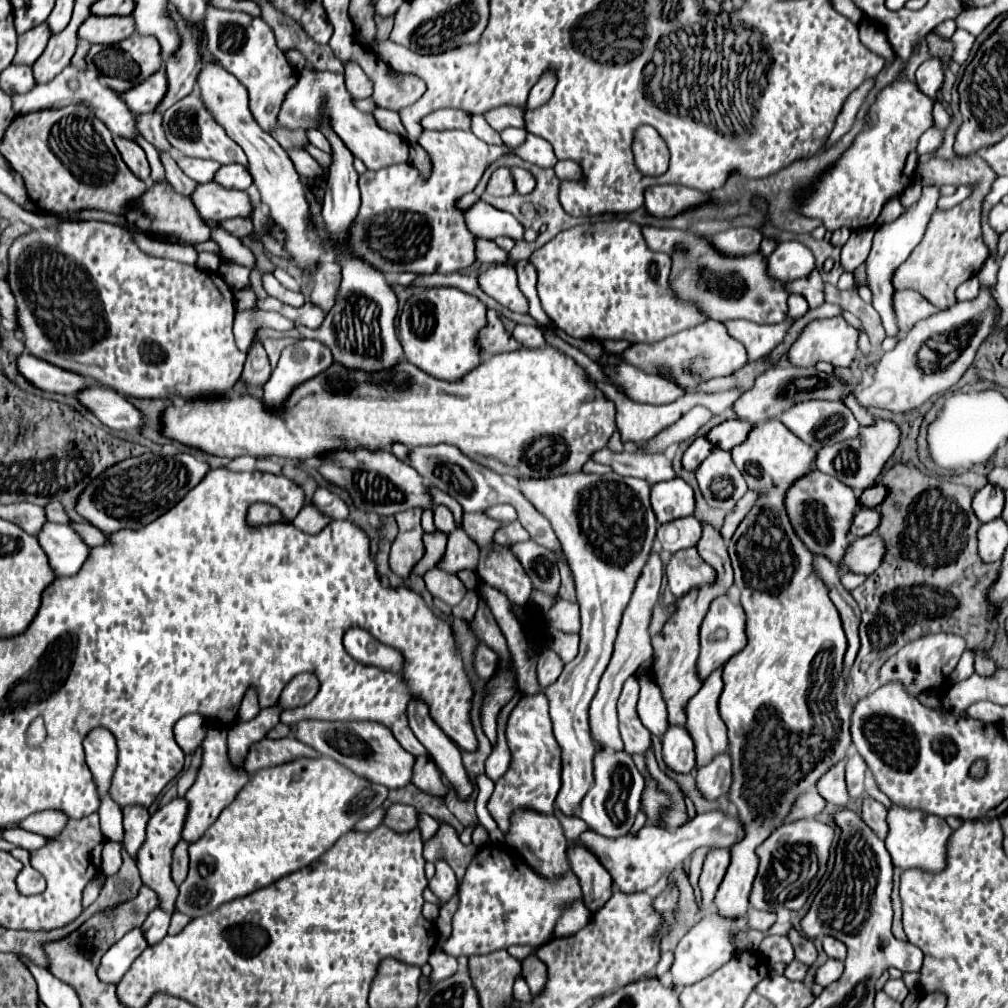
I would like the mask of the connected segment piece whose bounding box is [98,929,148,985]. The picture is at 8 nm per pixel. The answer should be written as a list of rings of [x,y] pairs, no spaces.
[[[140,929],[128,931],[120,941],[116,941],[102,957],[102,963],[98,967],[98,979],[104,983],[116,985],[124,973],[132,967],[136,957],[146,949],[146,939],[142,937]]]

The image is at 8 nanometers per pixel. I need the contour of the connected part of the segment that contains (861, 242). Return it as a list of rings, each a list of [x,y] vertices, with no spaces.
[[[876,225],[852,231],[852,235],[846,241],[846,245],[842,247],[842,255],[840,255],[844,271],[854,271],[858,265],[862,265],[866,261],[866,257],[870,253],[874,231],[876,231]]]

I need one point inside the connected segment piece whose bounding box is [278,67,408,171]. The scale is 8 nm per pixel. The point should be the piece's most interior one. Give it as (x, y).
(317, 94)

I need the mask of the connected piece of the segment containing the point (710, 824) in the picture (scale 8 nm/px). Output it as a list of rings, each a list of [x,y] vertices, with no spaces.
[[[710,811],[696,815],[690,819],[686,825],[678,827],[676,831],[662,829],[658,825],[646,823],[638,833],[626,833],[620,837],[604,837],[592,829],[584,831],[580,835],[580,841],[600,859],[600,863],[606,867],[606,871],[612,875],[614,883],[618,885],[620,891],[624,893],[634,893],[634,891],[646,891],[648,887],[654,887],[656,883],[662,883],[674,867],[682,865],[684,859],[692,855],[694,849],[698,847],[728,847],[734,845],[742,837],[742,825],[738,825],[738,819],[728,819],[722,811]]]

